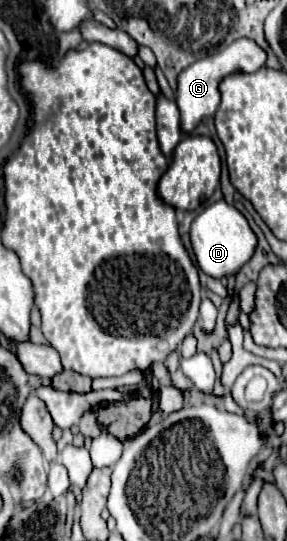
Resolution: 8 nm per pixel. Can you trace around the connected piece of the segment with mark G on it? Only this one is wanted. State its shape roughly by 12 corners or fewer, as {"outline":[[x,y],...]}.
{"outline":[[239,38],[177,78],[181,132],[215,114],[227,76],[263,68],[265,50]]}

